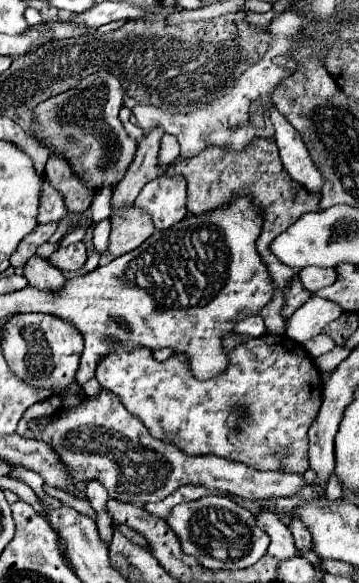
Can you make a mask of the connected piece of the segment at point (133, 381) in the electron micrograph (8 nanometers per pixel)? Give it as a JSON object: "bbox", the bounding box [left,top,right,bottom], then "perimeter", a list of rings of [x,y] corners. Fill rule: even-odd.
{"bbox":[95,333,323,473],"perimeter":[[[231,333],[231,337],[227,337],[227,349],[231,349],[231,365],[227,371],[215,377],[215,381],[201,383],[191,377],[183,357],[171,355],[167,361],[157,363],[151,349],[139,345],[127,349],[123,343],[115,341],[111,345],[111,353],[101,357],[95,379],[101,387],[119,395],[127,409],[139,417],[143,425],[147,425],[153,437],[163,437],[163,441],[171,441],[187,453],[215,453],[219,457],[251,465],[259,471],[305,473],[309,469],[307,431],[319,413],[323,397],[323,383],[317,367],[311,363],[307,353],[297,353],[295,345],[281,335],[265,333],[261,337],[247,337]],[[235,405],[245,405],[247,413],[243,417],[235,415]]]}

